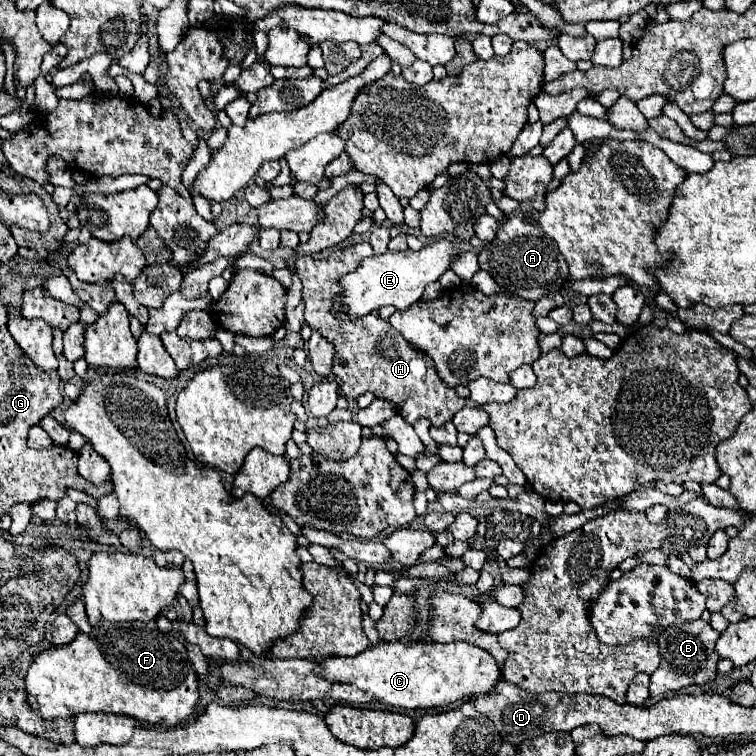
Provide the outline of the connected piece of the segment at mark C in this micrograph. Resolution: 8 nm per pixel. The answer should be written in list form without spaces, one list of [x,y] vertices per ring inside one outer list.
[[[380,641],[378,645],[370,645],[368,651],[362,651],[356,657],[336,657],[336,659],[324,659],[320,661],[320,675],[324,675],[330,681],[338,683],[350,683],[364,691],[370,691],[376,695],[380,703],[396,705],[400,709],[430,709],[430,707],[446,707],[450,703],[456,703],[464,697],[472,699],[476,695],[492,693],[496,683],[502,679],[502,669],[496,663],[492,655],[482,651],[480,647],[468,645],[468,643],[402,643],[402,641]]]

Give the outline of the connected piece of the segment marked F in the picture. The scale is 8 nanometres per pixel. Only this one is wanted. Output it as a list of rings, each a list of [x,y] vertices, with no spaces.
[[[102,623],[90,635],[78,633],[68,647],[52,647],[36,655],[26,673],[28,703],[44,719],[74,717],[78,713],[116,713],[148,725],[176,727],[186,721],[200,699],[198,677],[186,655],[186,647],[172,633],[162,633],[156,623]]]

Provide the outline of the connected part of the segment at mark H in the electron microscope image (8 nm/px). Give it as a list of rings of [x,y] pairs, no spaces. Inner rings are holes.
[[[364,241],[360,245],[350,245],[346,249],[336,249],[328,257],[300,257],[300,259],[296,259],[296,273],[302,281],[302,301],[306,303],[306,309],[304,309],[306,323],[310,325],[312,331],[318,331],[320,335],[324,335],[326,341],[330,341],[334,345],[334,349],[336,349],[334,375],[338,375],[336,379],[342,381],[340,389],[342,389],[344,397],[356,399],[356,397],[364,395],[366,391],[370,391],[378,399],[390,401],[398,409],[398,415],[406,423],[414,425],[418,419],[424,417],[424,419],[430,421],[432,427],[440,427],[440,425],[452,421],[456,411],[460,411],[466,405],[466,401],[462,397],[458,397],[454,389],[448,389],[448,387],[444,387],[444,383],[440,383],[440,377],[436,373],[436,367],[432,365],[432,359],[428,359],[428,355],[416,351],[406,339],[400,339],[400,335],[396,335],[396,331],[392,331],[392,325],[378,317],[378,311],[374,311],[372,315],[364,315],[364,319],[352,319],[348,323],[340,323],[328,311],[332,295],[336,295],[336,291],[340,291],[340,287],[338,287],[340,275],[346,275],[346,273],[354,271],[360,265],[362,259],[372,257],[372,255],[374,255],[374,251],[372,251],[370,243]]]

